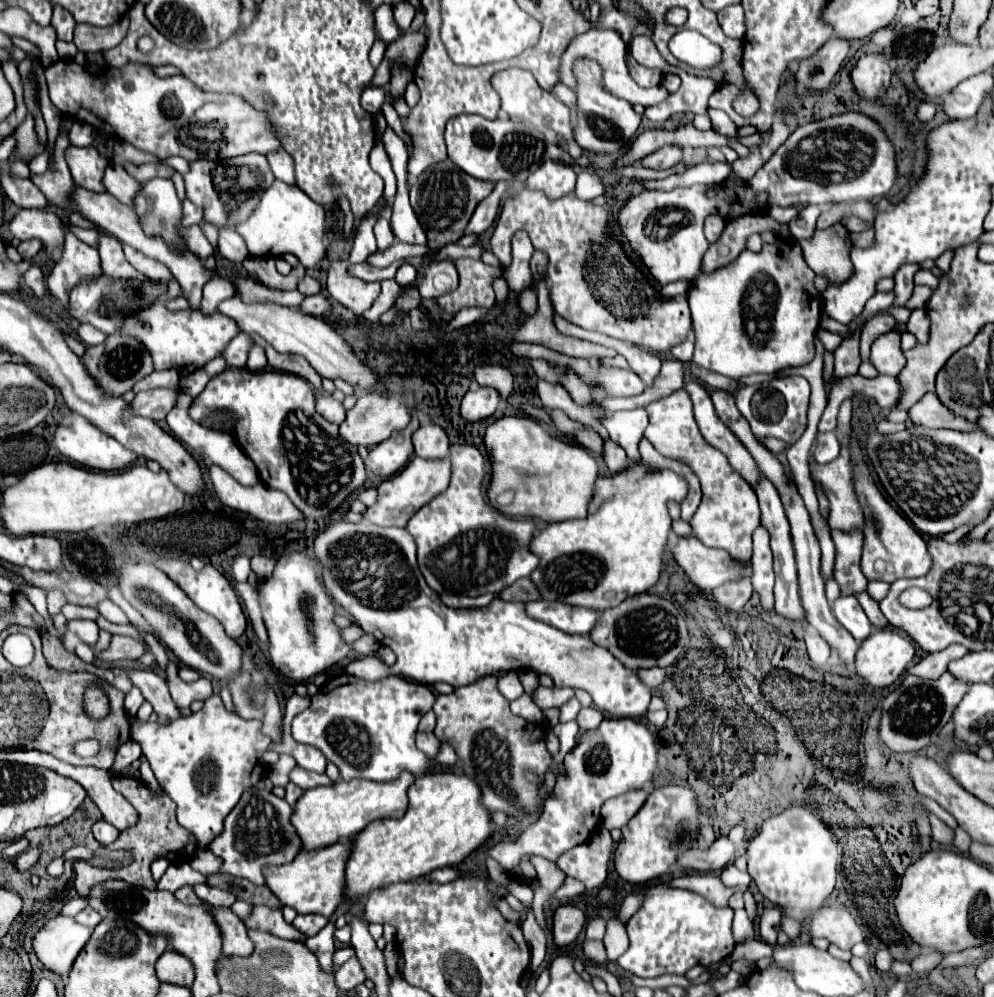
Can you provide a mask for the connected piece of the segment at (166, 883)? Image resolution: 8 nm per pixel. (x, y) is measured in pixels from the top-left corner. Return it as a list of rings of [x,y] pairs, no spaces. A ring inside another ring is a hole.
[[[180,863],[180,865],[170,865],[154,889],[174,893],[178,887],[182,887],[186,883],[206,883],[206,881],[208,881],[208,877],[194,871],[190,867],[190,863]]]

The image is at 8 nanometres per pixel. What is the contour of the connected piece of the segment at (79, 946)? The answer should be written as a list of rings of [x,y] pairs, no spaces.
[[[58,915],[36,933],[34,951],[48,969],[66,981],[76,955],[88,945],[92,931],[92,927],[80,925],[74,917]]]

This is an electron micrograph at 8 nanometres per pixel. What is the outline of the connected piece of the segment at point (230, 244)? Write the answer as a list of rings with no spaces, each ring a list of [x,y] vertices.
[[[220,227],[218,229],[218,251],[230,259],[230,261],[244,261],[248,255],[248,249],[244,247],[244,239],[232,229],[232,227]]]

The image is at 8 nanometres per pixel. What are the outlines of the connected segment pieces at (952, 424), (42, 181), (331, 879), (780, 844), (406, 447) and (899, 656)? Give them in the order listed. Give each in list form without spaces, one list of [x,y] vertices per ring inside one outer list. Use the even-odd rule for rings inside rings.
[[[934,393],[924,395],[920,403],[908,409],[908,415],[914,425],[924,425],[930,429],[956,429],[956,431],[976,431],[978,429],[976,423],[948,411],[948,407],[944,407]]]
[[[58,135],[52,165],[48,165],[48,169],[42,175],[32,175],[32,181],[48,197],[48,201],[52,201],[54,205],[58,205],[62,209],[68,209],[68,207],[64,207],[64,191],[68,191],[68,187],[72,187],[72,183],[74,183],[70,169],[66,165],[66,159],[64,159],[66,147],[70,147],[68,137]]]
[[[352,839],[346,843],[340,841],[314,851],[304,851],[304,855],[298,855],[292,863],[286,863],[284,867],[268,867],[268,871],[264,871],[264,877],[268,879],[268,887],[282,901],[282,905],[294,907],[298,913],[320,913],[324,917],[330,917],[346,897],[344,869],[350,853]]]
[[[788,807],[764,821],[748,845],[748,873],[758,891],[786,915],[802,921],[834,891],[842,849],[830,829],[804,807]]]
[[[414,413],[412,421],[404,431],[392,435],[384,443],[378,443],[376,447],[370,449],[366,459],[366,469],[380,479],[388,479],[390,475],[402,471],[402,467],[408,463],[408,459],[414,453],[410,435],[416,431],[416,427],[418,427],[418,417]]]
[[[876,629],[860,643],[856,671],[872,687],[892,685],[914,659],[914,645],[894,629]]]

